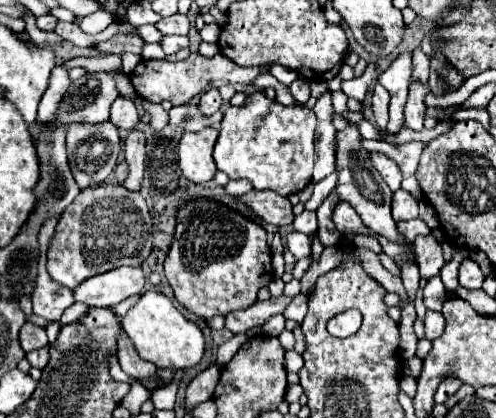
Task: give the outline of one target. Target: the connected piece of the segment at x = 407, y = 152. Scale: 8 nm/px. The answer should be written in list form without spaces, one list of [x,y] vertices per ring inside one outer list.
[[[363,139],[362,146],[368,152],[382,153],[388,159],[392,159],[404,175],[402,189],[410,191],[418,201],[422,199],[422,189],[418,187],[414,171],[416,171],[416,165],[418,165],[418,157],[424,149],[424,143],[410,141],[410,143],[404,143],[404,145],[392,145],[392,143],[386,143],[386,141]]]

